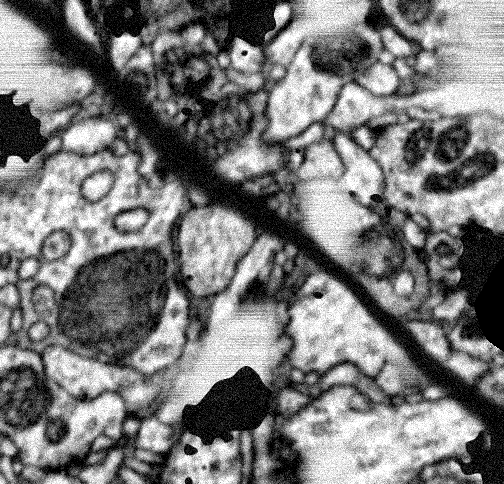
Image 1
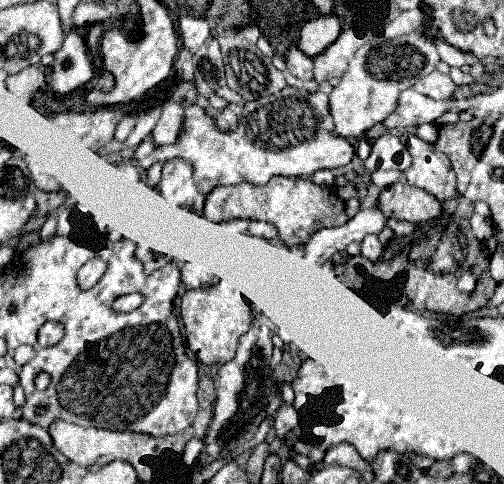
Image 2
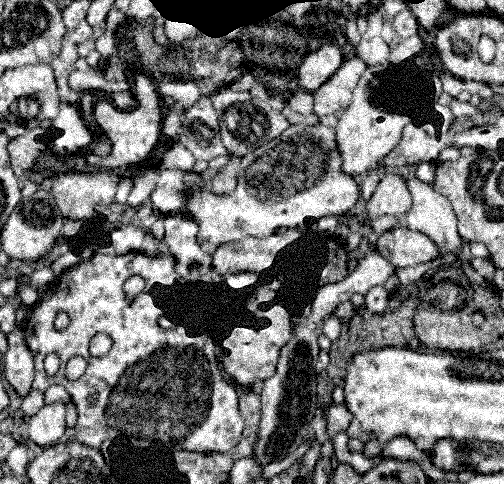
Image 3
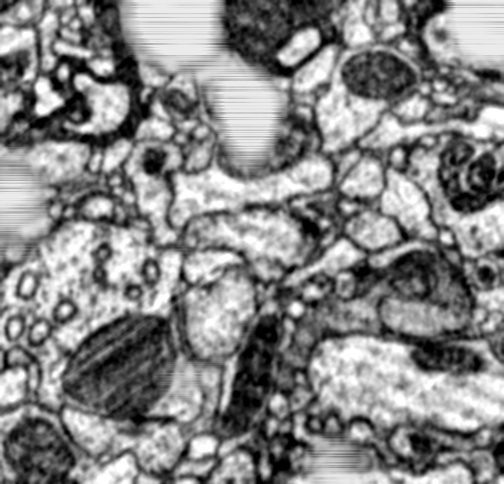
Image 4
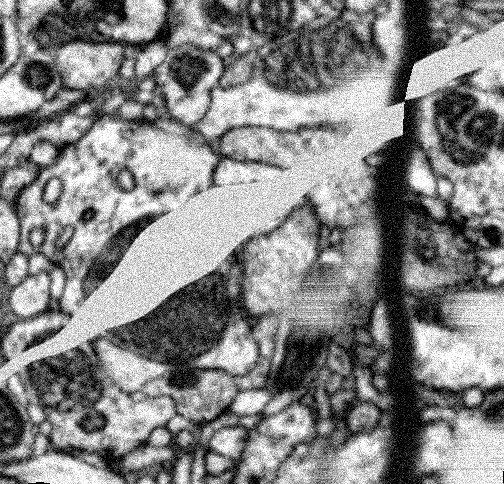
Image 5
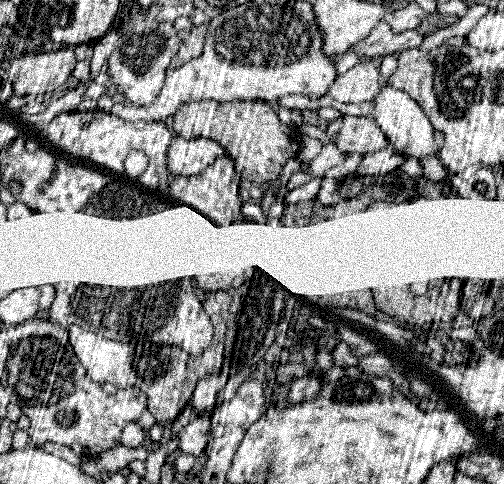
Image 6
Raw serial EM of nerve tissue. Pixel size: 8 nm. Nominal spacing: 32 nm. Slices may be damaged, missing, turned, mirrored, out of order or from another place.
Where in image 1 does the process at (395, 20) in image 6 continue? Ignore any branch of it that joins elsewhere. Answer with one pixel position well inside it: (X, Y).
(381, 80)

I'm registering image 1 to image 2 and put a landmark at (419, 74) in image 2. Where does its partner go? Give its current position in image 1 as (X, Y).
(363, 69)

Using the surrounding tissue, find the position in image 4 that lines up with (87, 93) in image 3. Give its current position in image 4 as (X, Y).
(66, 59)

